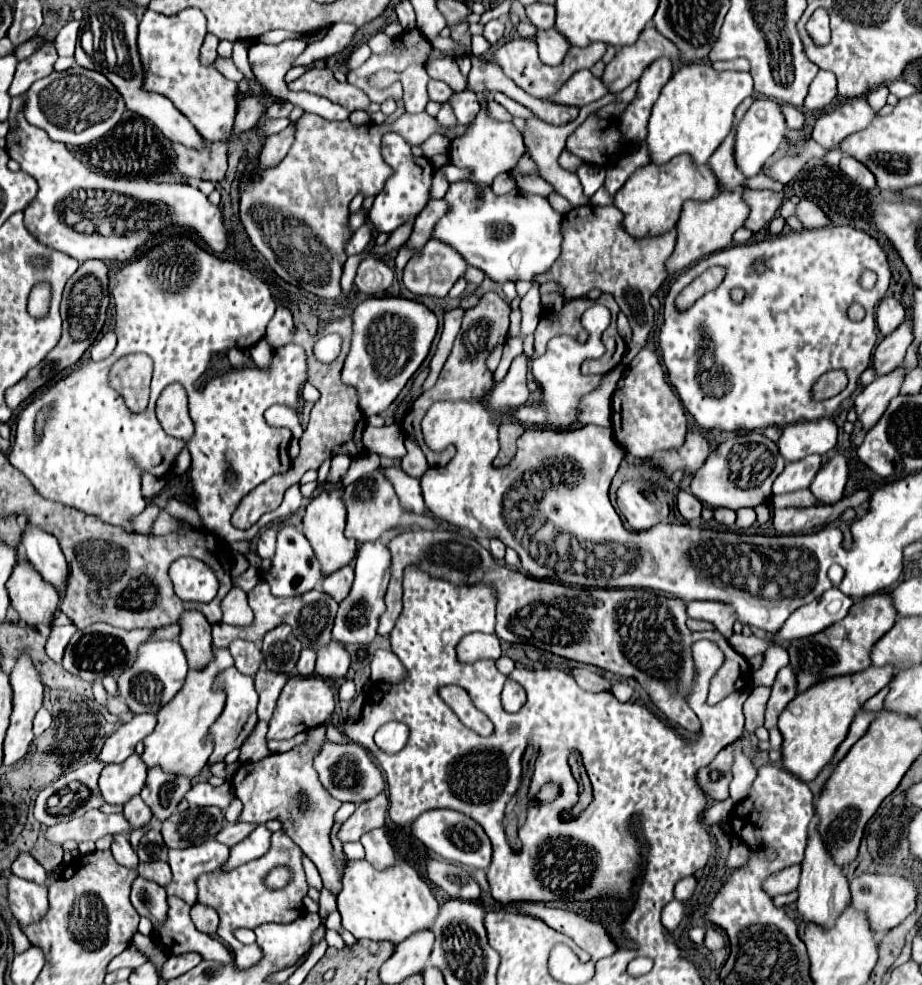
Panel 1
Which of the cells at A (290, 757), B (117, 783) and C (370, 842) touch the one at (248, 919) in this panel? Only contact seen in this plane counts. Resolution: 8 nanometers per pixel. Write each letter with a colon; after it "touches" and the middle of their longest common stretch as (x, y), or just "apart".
A: touches (293, 841)
B: apart
C: apart

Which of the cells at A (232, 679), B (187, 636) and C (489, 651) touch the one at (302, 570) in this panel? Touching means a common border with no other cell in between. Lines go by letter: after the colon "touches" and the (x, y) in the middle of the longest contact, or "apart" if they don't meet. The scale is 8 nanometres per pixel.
A: apart
B: apart
C: apart

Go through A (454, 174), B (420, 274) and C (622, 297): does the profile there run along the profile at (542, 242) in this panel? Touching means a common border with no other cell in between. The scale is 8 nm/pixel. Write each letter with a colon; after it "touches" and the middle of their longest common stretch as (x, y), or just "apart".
A: touches (459, 180)
B: touches (452, 249)
C: touches (559, 251)

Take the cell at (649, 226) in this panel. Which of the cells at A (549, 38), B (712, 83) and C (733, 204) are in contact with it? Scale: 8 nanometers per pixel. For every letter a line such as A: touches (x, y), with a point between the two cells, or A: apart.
A: apart
B: touches (679, 155)
C: touches (693, 200)

